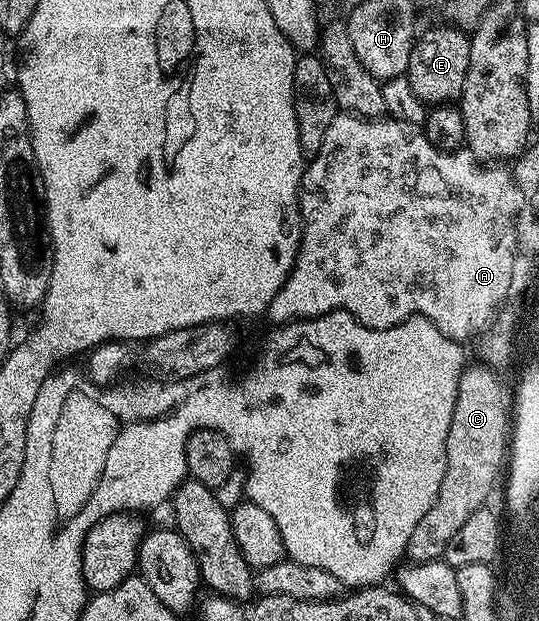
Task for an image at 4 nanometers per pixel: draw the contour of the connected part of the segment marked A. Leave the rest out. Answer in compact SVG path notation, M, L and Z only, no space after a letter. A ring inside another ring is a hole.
M340 111L334 118L333 122L329 122L329 130L325 130L325 142L321 142L321 150L317 150L309 160L309 163L303 170L303 183L299 186L299 218L303 225L303 239L299 242L299 252L295 256L295 264L291 268L289 278L281 286L279 293L273 298L273 302L268 306L265 316L266 319L272 320L272 325L282 326L292 323L296 320L309 320L316 316L323 316L326 312L347 312L354 320L364 324L367 328L392 328L395 324L400 324L403 320L409 319L411 316L423 316L429 322L433 322L437 326L437 330L441 330L441 334L445 334L451 340L467 342L470 336L478 333L483 334L488 331L484 325L494 308L496 301L503 294L503 289L507 287L507 279L511 271L511 212L514 207L513 193L511 183L515 181L514 175L510 171L507 172L506 167L500 166L498 163L491 162L484 166L480 161L475 159L475 155L466 150L458 152L442 152L437 150L437 146L433 146L429 142L429 138L424 134L422 128L414 128L400 120L392 120L390 118L368 118L365 116L357 116L350 111Z

